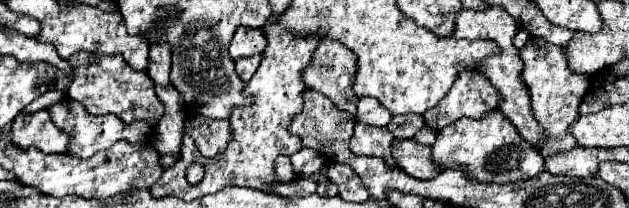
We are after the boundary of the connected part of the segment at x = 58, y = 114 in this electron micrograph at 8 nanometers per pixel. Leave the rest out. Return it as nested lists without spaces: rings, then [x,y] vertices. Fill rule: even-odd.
[[[62,98],[56,104],[52,104],[48,108],[54,124],[62,130],[66,130],[70,134],[70,148],[68,154],[70,156],[78,156],[78,158],[90,158],[100,150],[108,150],[114,142],[118,140],[126,140],[130,144],[138,144],[138,142],[148,142],[152,128],[148,122],[132,122],[132,124],[124,124],[118,116],[114,114],[106,114],[106,116],[92,116],[86,112],[86,108],[80,102],[74,102],[72,98]]]

